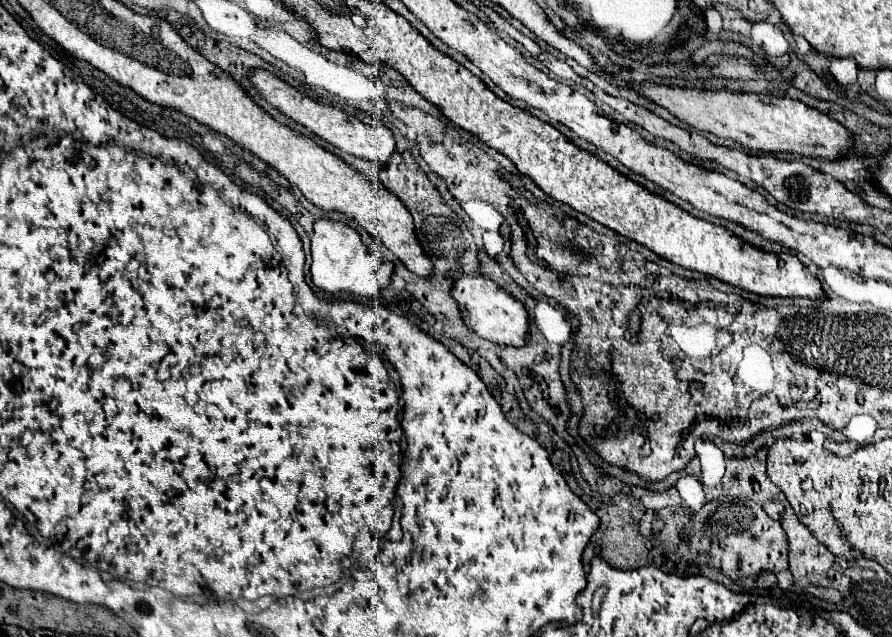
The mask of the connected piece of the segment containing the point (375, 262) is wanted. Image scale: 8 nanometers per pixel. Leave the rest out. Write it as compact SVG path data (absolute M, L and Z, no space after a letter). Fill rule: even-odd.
M327 219L315 221L313 229L315 229L315 233L311 237L311 259L313 259L311 261L311 277L319 289L323 289L327 293L349 293L349 295L361 295L361 297L372 299L377 297L377 293L381 289L389 287L395 265L391 261L387 261L379 251L367 249L357 231L353 231L351 227L347 227L343 223L333 223Z

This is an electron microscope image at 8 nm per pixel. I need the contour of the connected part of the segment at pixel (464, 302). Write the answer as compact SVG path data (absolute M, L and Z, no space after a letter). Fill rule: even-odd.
M465 275L455 281L451 289L451 297L457 301L463 323L481 339L487 339L501 347L521 347L525 343L525 335L529 329L527 311L521 301L509 297L497 283L485 279L483 275Z

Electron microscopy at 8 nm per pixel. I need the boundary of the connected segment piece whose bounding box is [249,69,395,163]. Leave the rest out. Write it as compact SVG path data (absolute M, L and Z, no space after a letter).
M251 69L249 71L249 81L257 89L257 93L267 103L271 103L277 111L281 111L285 117L293 119L295 123L303 125L307 131L315 133L317 137L321 137L323 141L339 147L345 153L351 153L351 155L363 157L363 159L371 159L371 161L377 161L377 163L385 163L387 157L395 149L395 141L393 141L393 135L391 135L389 127L379 123L379 121L377 121L377 127L373 127L373 125L367 125L367 123L359 121L357 117L347 115L341 109L335 109L335 107L329 107L329 105L323 105L323 103L315 103L313 99L301 95L297 89L293 89L285 81L281 81L275 73L265 71L265 69Z

